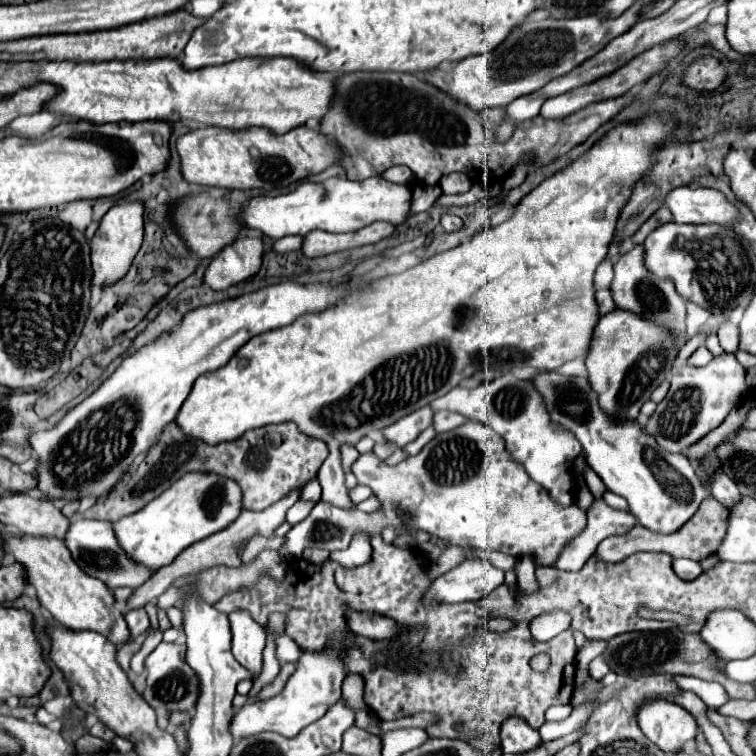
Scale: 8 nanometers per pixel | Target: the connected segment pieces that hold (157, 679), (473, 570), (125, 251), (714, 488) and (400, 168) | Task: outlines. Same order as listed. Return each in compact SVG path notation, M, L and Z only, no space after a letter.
M160 643L148 657L146 657L146 689L142 693L144 701L154 709L166 711L192 711L196 705L196 675L188 667L186 659L182 659L182 647L176 643Z
M466 559L438 577L424 595L424 605L480 601L504 583L504 571L482 559Z
M126 201L126 203L110 207L110 211L102 217L96 235L92 237L94 283L108 285L122 279L128 273L132 259L136 257L142 245L142 233L144 233L144 203L142 201Z
M722 469L714 471L710 475L708 485L710 485L710 491L712 491L714 499L718 499L726 507L728 507L728 503L736 503L736 499L740 499L740 491L738 491L736 483Z
M396 165L396 167L390 167L388 171L384 171L382 177L388 179L388 181L394 181L394 183L400 183L400 185L410 185L412 171L404 165Z

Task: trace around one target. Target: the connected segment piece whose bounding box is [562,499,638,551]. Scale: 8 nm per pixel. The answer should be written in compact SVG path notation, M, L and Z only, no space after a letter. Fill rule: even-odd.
M604 499L594 501L588 509L586 529L580 531L562 551L596 551L602 539L612 535L626 535L636 523L638 521L630 511L610 509Z

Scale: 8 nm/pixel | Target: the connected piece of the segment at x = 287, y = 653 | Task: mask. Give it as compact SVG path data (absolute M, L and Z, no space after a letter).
M288 635L284 637L278 637L278 649L276 649L276 657L280 663L286 663L286 661L292 661L296 663L302 655L302 649L296 645L296 641L292 641Z

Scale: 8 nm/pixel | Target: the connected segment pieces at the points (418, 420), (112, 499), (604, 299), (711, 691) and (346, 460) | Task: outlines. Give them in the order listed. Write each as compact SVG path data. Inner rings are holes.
M424 407L420 411L414 411L402 419L398 419L396 423L384 427L380 431L382 439L396 445L396 447L406 447L410 441L414 441L420 431L424 431L424 427L428 427L428 423L432 423L432 409Z
M290 421L246 431L240 439L220 443L216 447L208 447L198 439L184 437L180 427L176 423L170 423L164 435L160 435L160 443L156 443L156 447L148 451L146 459L140 463L136 475L132 475L132 479L126 483L124 491L110 493L102 503L92 505L84 513L84 517L114 523L126 515L140 511L154 497L166 491L174 481L192 471L216 473L236 481L242 489L242 509L264 511L290 491L300 491L306 483L314 481L328 453L328 445L322 439L302 433L298 425Z
M609 288L597 291L595 297L598 303L600 317L615 308L612 294Z
M674 675L670 677L682 691L692 691L696 693L710 709L716 709L720 705L724 705L730 697L726 693L724 687L720 687L720 683L714 681L704 681L704 679L696 679L696 677L680 677Z
M342 445L340 447L342 451L340 451L340 455L342 455L342 467L346 469L346 471L350 471L350 463L354 463L354 459L356 459L356 455L360 455L354 447L350 447L350 445Z

